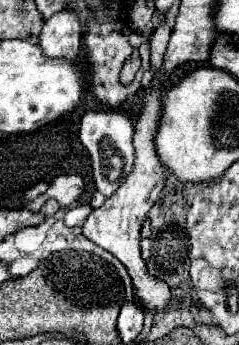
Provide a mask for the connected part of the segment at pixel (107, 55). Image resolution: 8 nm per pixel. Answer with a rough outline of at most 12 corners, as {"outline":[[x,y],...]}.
{"outline":[[114,22],[84,24],[92,92],[122,104],[150,68],[150,46],[140,44],[142,66],[128,86],[120,70],[134,46]]}

